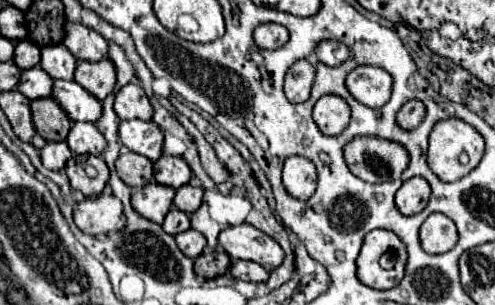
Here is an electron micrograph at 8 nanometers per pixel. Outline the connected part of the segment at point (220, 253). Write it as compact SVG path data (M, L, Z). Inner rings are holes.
M214 250L212 254L202 254L194 262L194 272L204 278L222 276L230 268L230 256L224 250Z

